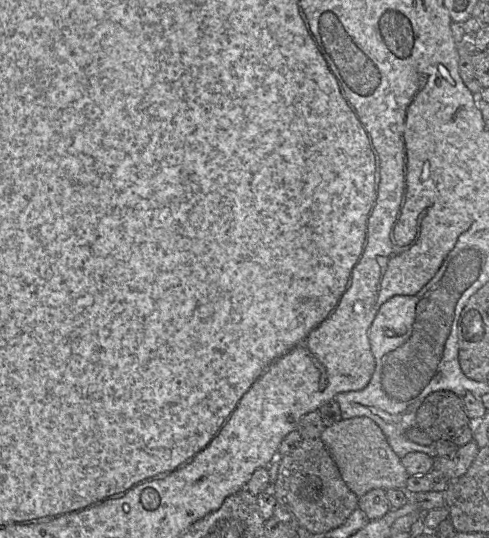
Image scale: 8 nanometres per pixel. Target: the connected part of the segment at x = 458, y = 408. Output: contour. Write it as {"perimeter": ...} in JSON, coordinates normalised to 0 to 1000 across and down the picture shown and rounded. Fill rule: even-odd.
{"perimeter":[[[898,725],[877,732],[863,747],[851,768],[853,794],[865,799],[888,822],[904,816],[928,818],[951,796],[959,794],[957,775],[947,738],[920,725]]]}

